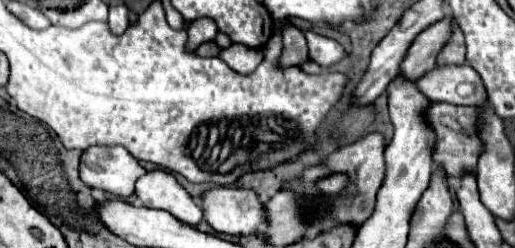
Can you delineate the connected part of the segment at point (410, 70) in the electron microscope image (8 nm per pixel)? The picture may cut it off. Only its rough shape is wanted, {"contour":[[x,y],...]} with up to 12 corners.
{"contour":[[453,17],[415,37],[399,67],[417,81],[435,67],[435,57],[451,35]]}

